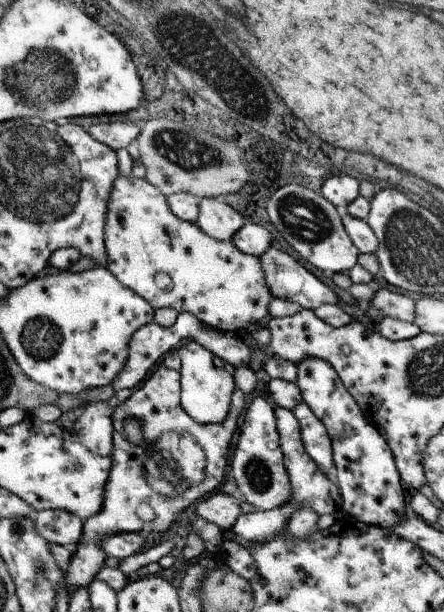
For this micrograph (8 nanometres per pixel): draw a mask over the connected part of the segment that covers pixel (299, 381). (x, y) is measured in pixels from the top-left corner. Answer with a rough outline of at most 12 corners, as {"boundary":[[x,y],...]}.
{"boundary":[[329,361],[295,382],[327,428],[341,513],[404,519],[391,446]]}

